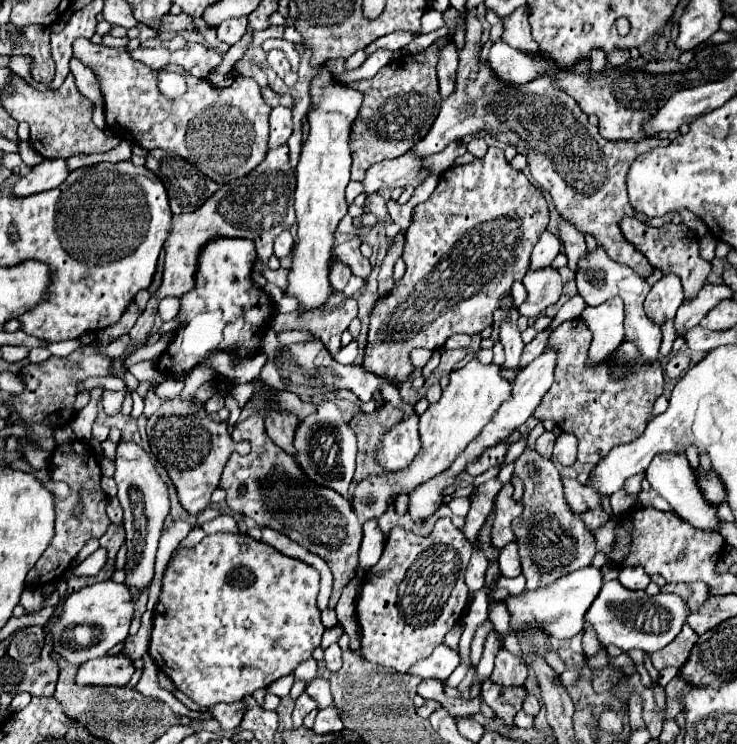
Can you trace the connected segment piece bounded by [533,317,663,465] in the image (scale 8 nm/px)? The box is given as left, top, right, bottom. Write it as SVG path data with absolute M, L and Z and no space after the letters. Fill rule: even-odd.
M577 317L573 321L561 323L549 337L547 349L555 349L557 363L555 363L555 381L551 389L543 395L541 405L535 409L537 419L551 419L559 427L571 427L571 431L579 439L579 461L597 465L607 453L621 443L631 443L635 437L643 435L647 427L647 415L653 409L655 399L663 393L663 367L659 361L645 361L645 357L631 345L631 341L623 341L619 349L615 351L615 357L611 361L603 361L603 365L587 365L587 353L591 345L591 331L587 329L587 323Z

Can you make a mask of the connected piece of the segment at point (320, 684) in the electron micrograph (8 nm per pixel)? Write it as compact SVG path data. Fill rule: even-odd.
M313 679L311 683L307 683L305 691L307 691L307 695L309 695L311 699L315 699L315 701L317 701L319 709L333 705L333 697L331 697L329 681L327 681L327 679Z

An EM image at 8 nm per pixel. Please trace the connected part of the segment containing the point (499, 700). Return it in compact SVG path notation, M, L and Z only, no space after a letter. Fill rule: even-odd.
M487 679L483 683L481 699L493 709L495 717L501 719L505 723L505 727L513 727L515 725L513 717L521 709L525 695L527 695L525 687L499 687Z

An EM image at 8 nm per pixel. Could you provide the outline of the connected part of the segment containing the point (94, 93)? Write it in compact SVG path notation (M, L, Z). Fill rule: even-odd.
M71 59L71 73L75 77L77 89L87 95L87 99L93 105L93 123L99 129L105 129L105 109L103 109L103 95L101 95L101 87L99 87L99 79L97 75L85 67L79 59Z

